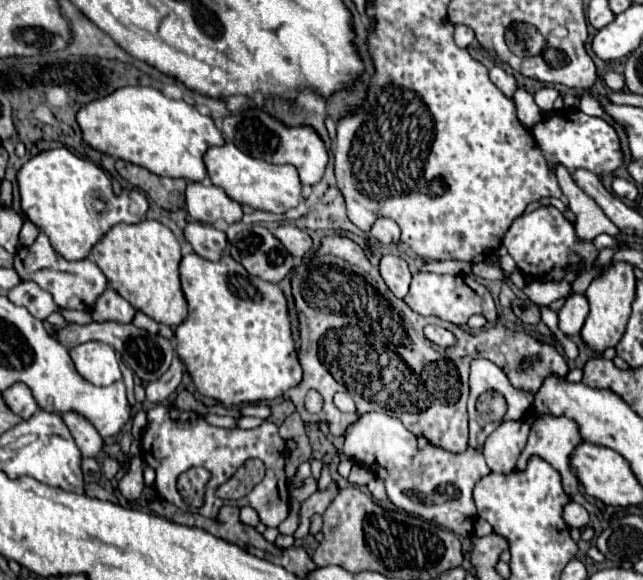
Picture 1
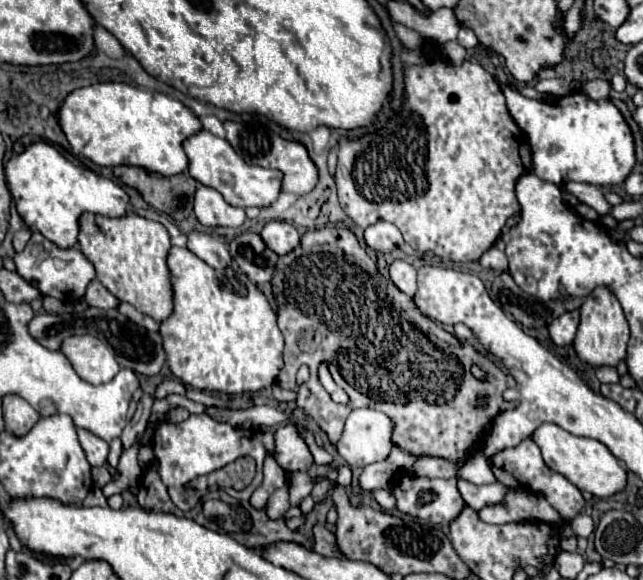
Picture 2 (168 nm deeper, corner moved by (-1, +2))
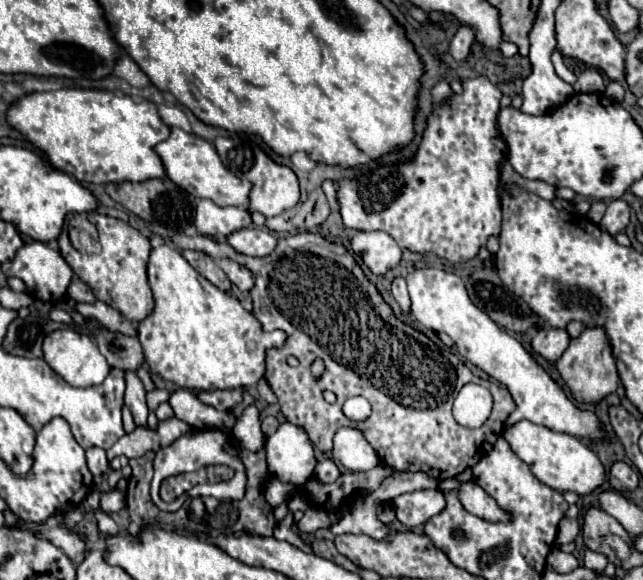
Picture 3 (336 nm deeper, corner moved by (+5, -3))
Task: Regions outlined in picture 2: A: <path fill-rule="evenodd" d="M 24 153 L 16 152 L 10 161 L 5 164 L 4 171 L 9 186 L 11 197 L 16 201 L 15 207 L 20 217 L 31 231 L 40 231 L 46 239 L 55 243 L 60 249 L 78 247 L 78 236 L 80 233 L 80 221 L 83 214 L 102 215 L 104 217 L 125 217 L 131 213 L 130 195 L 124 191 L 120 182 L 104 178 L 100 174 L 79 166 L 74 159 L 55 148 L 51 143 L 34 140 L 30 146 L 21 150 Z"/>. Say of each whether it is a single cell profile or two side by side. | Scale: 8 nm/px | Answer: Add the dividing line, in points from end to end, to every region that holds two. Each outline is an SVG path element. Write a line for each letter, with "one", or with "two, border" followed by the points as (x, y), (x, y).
A: one

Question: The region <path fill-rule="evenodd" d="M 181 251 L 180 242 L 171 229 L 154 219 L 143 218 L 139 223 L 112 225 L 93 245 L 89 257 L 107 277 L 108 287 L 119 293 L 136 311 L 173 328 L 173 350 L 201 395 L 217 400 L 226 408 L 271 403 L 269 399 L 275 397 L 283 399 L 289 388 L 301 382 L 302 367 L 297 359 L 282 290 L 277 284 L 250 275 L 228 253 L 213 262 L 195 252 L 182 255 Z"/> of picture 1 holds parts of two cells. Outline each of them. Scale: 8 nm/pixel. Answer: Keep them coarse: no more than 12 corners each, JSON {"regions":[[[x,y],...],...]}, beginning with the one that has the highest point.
{"regions":[[[119,223],[90,258],[136,311],[188,315],[180,242],[164,224]],[[182,255],[173,350],[226,408],[301,382],[282,290]]]}

